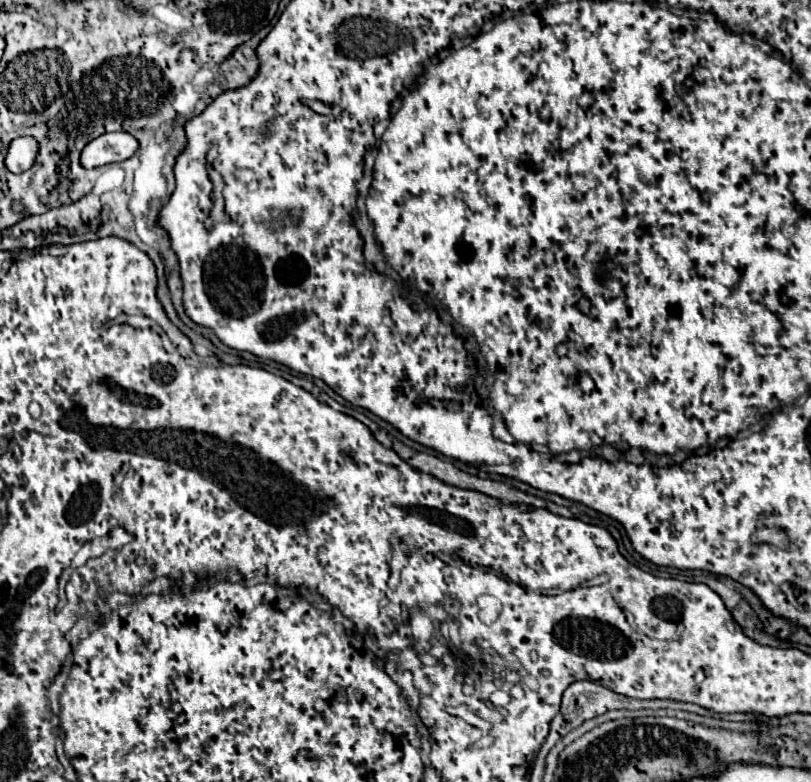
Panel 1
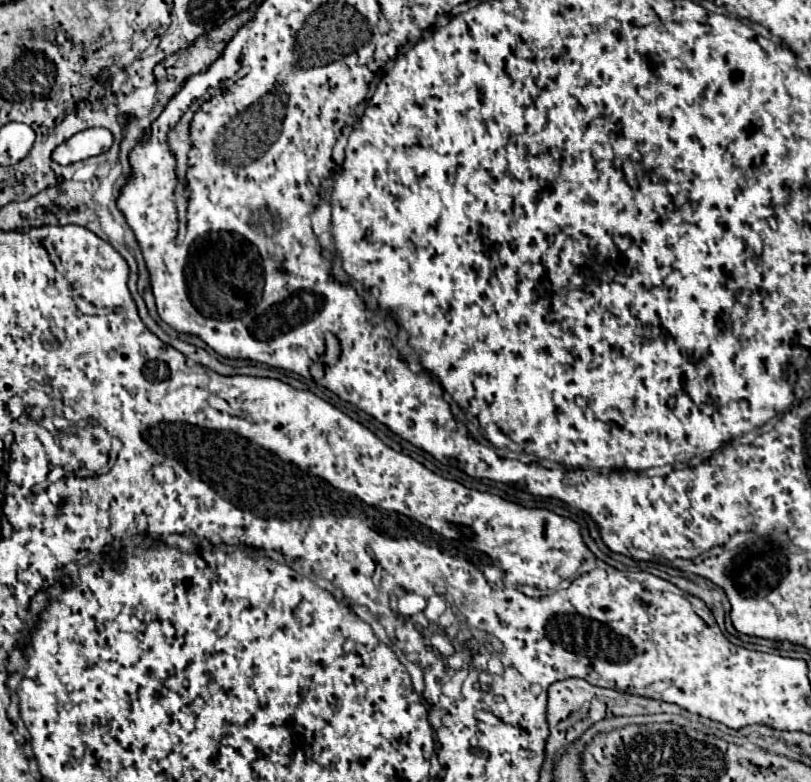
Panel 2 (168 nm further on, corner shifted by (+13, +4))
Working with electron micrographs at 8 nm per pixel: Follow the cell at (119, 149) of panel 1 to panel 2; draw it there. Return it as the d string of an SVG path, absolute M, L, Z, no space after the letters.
M86 129L80 131L78 135L72 135L70 139L66 139L66 143L62 143L60 147L54 149L52 159L60 165L70 165L94 155L102 155L106 153L114 143L114 137L108 129Z

